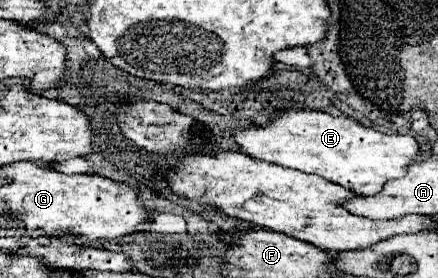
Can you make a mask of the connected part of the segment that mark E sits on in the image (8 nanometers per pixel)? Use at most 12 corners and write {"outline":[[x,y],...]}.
{"outline":[[276,111],[236,129],[252,159],[358,195],[404,177],[412,135]]}

